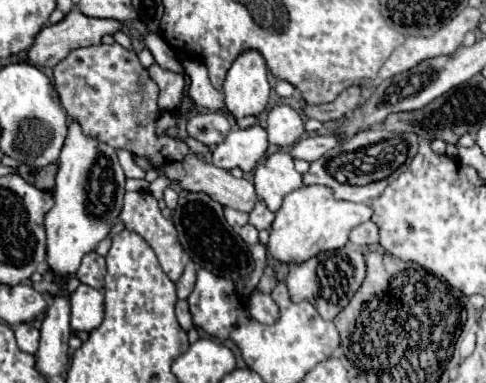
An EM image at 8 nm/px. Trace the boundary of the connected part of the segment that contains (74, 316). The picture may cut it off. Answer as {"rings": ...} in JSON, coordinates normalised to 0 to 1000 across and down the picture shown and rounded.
{"rings":[[[165,742],[152,757],[144,789],[148,789],[148,820],[144,820],[148,862],[185,867],[210,846],[210,830],[214,830],[214,794],[210,794],[214,768],[210,768],[210,757]]]}

